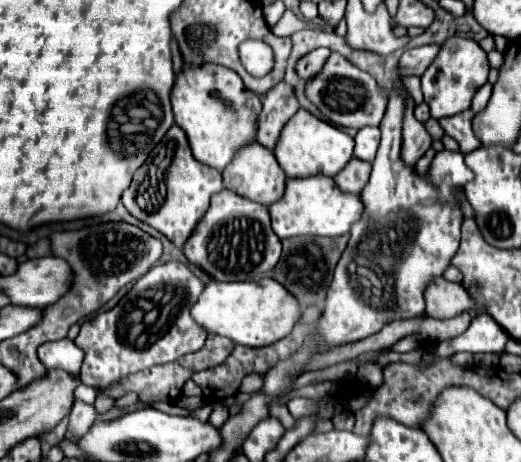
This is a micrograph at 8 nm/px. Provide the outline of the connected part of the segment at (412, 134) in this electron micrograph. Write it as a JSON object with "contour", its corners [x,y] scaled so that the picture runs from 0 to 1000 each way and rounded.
{"contour":[[[770,169],[754,177],[754,195],[777,208],[777,251],[774,251],[774,312],[770,312],[770,342],[781,359],[797,359],[800,346],[812,338],[816,325],[827,320],[827,294],[820,290],[816,273],[793,251],[797,221],[781,199]]]}

